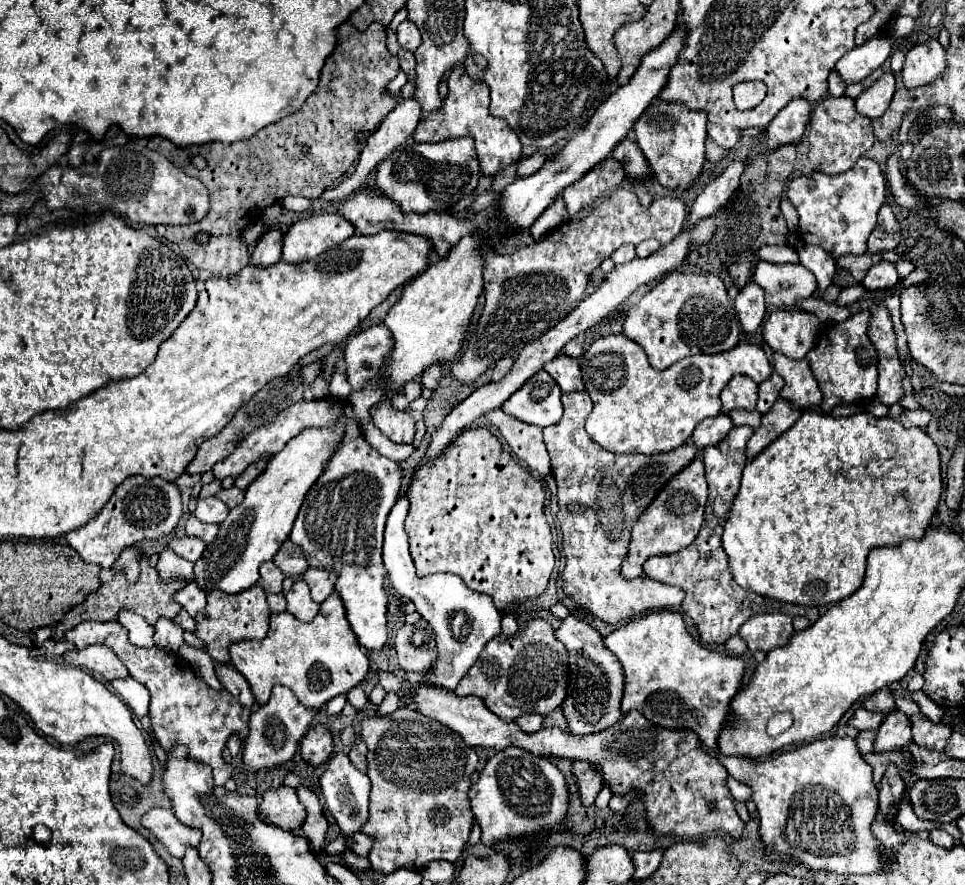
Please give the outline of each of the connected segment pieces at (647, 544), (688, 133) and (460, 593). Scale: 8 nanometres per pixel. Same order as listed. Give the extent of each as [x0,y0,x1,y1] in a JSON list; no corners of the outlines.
[[621,457,707,579],[635,99,707,191],[383,495,501,691]]

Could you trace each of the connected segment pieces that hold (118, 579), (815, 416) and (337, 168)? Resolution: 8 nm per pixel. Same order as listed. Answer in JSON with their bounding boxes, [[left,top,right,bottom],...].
[[63,555,187,631],[721,411,943,607],[149,23,401,275]]

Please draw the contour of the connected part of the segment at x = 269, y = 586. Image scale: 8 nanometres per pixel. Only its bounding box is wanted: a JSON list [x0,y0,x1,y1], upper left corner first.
[259,561,283,593]

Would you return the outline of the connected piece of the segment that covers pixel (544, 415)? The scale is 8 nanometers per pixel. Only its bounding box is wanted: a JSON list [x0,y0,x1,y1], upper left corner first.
[501,371,563,427]

